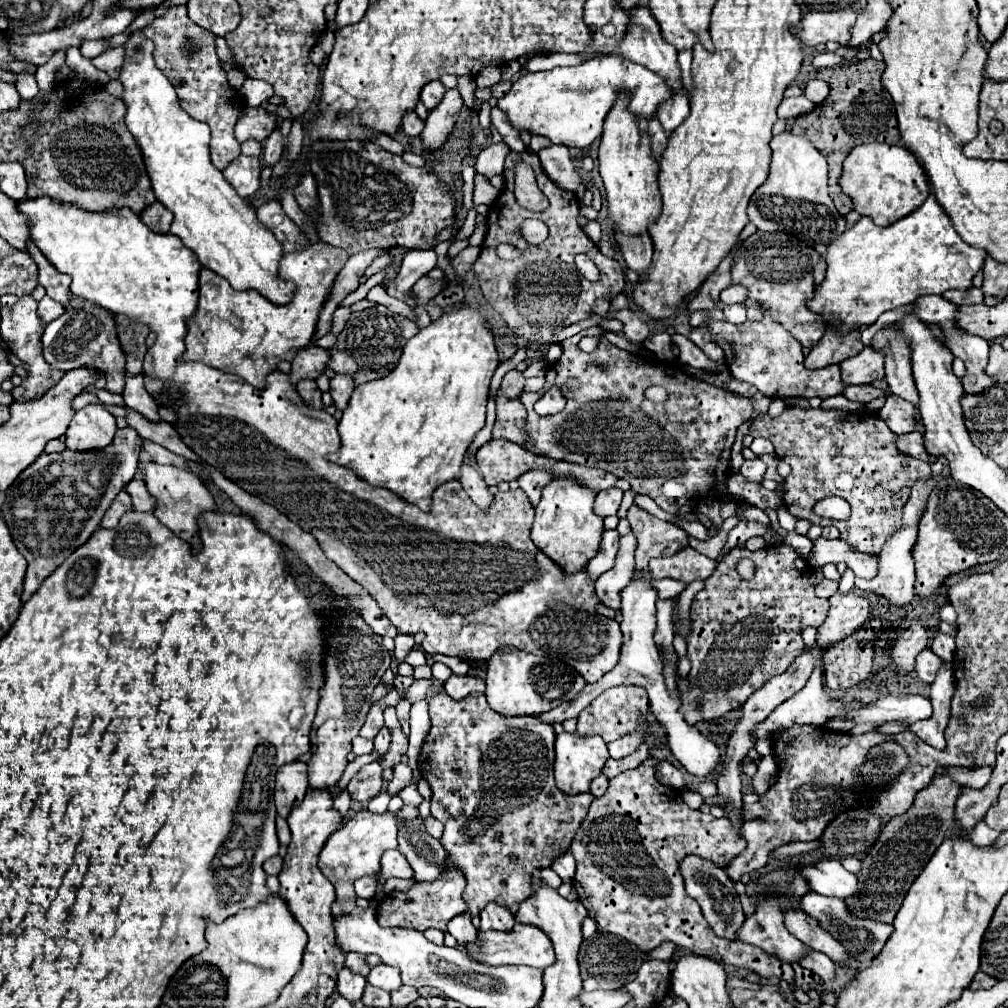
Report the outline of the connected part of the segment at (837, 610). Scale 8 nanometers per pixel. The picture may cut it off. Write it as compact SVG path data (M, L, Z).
M837 592L829 598L829 604L831 608L827 620L817 628L817 644L823 644L825 648L839 642L839 638L843 636L849 636L869 618L871 612L869 598L859 596L855 592Z

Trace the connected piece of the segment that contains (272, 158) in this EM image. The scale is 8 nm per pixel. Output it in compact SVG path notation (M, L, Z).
M275 130L263 144L263 166L275 166L281 160L283 154L283 138L279 136L279 130Z

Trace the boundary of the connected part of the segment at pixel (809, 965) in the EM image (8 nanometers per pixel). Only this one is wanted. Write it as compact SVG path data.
M809 950L809 952L811 952L811 956L807 956L807 960L803 960L803 968L819 974L823 982L835 980L835 964L833 964L833 960L827 958L823 952L817 952L817 950Z

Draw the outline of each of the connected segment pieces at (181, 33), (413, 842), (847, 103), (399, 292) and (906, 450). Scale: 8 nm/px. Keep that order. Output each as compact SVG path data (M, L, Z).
M171 6L163 16L157 16L149 26L145 26L143 34L155 42L155 62L175 86L181 108L185 108L185 112L195 120L209 124L213 166L219 170L227 168L227 164L241 154L233 128L241 108L245 106L245 98L227 82L227 72L215 52L215 34L199 28L187 16L185 6Z
M403 806L397 816L403 820L399 828L399 850L407 856L415 872L415 882L435 882L447 872L447 852L439 840L427 834L415 806Z
M873 58L859 60L855 64L837 66L837 68L819 70L817 78L831 84L829 98L817 104L813 112L799 116L793 124L793 134L809 138L813 146L825 154L829 162L829 194L843 216L853 210L853 200L847 194L843 194L843 190L839 188L839 176L843 170L841 164L847 158L847 154L863 142L899 144L893 100L887 98L887 92L881 88L883 70L885 70L885 62L877 62Z
M429 248L429 250L411 250L405 258L403 258L403 264L399 268L399 274L395 276L393 284L389 286L389 296L397 298L397 300L403 300L405 304L409 304L411 308L415 306L415 300L411 294L411 286L421 278L425 276L431 268L435 268L437 264L437 252L435 248Z
M907 432L907 434L899 434L897 436L897 450L903 452L903 454L909 454L917 460L923 460L923 462L935 462L933 456L929 456L923 448L923 436L919 432Z

